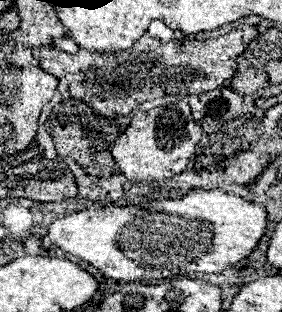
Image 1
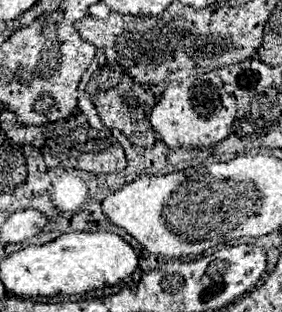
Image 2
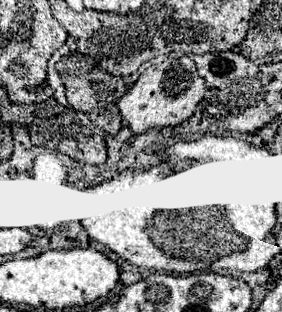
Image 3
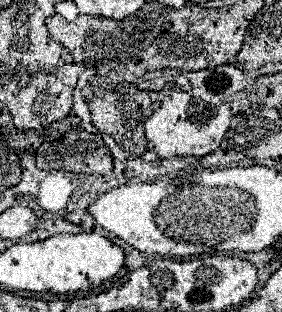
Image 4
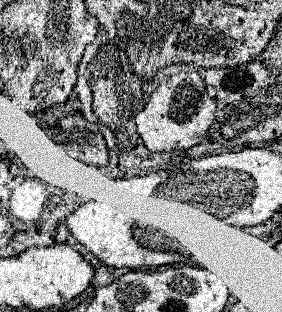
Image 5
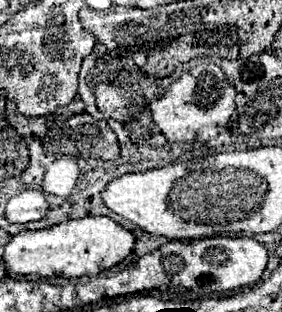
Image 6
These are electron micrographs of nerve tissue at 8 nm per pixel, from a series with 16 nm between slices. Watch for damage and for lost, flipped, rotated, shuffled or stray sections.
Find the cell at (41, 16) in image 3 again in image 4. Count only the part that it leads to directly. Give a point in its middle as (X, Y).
(31, 71)

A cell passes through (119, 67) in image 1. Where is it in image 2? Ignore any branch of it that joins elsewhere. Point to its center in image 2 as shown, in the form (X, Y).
(184, 38)

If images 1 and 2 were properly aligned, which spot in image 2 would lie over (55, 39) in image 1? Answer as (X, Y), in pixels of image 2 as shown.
(92, 7)

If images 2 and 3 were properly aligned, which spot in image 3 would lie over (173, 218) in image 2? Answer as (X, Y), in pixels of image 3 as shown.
(156, 234)

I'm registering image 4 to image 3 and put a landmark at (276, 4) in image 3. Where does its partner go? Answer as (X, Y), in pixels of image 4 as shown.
(271, 12)

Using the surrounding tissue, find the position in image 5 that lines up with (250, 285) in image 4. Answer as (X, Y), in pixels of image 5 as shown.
(221, 300)

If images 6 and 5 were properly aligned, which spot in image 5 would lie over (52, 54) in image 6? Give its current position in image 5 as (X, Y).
(55, 39)

